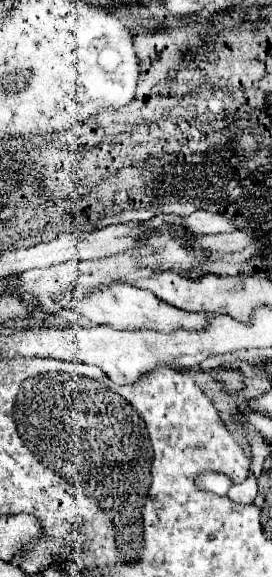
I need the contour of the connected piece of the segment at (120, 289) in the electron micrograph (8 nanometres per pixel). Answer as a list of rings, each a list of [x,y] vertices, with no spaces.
[[[112,284],[110,288],[104,288],[102,292],[98,292],[92,300],[88,310],[80,310],[80,308],[70,308],[70,318],[76,324],[104,324],[116,330],[136,330],[136,328],[152,328],[158,332],[172,332],[176,328],[184,328],[184,330],[200,330],[206,328],[208,324],[208,316],[204,314],[190,314],[184,312],[180,308],[174,308],[162,300],[158,300],[152,292],[148,290],[140,290],[128,284]]]

